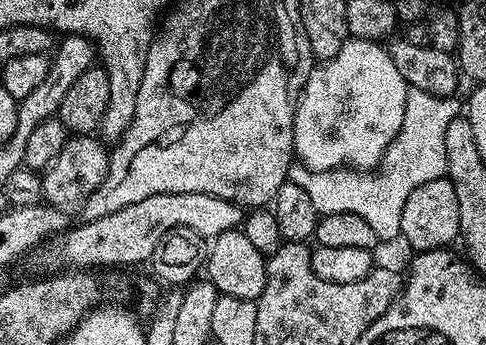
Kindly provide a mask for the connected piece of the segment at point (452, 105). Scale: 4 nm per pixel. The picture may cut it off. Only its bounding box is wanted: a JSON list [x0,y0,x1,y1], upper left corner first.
[293,89,460,243]

